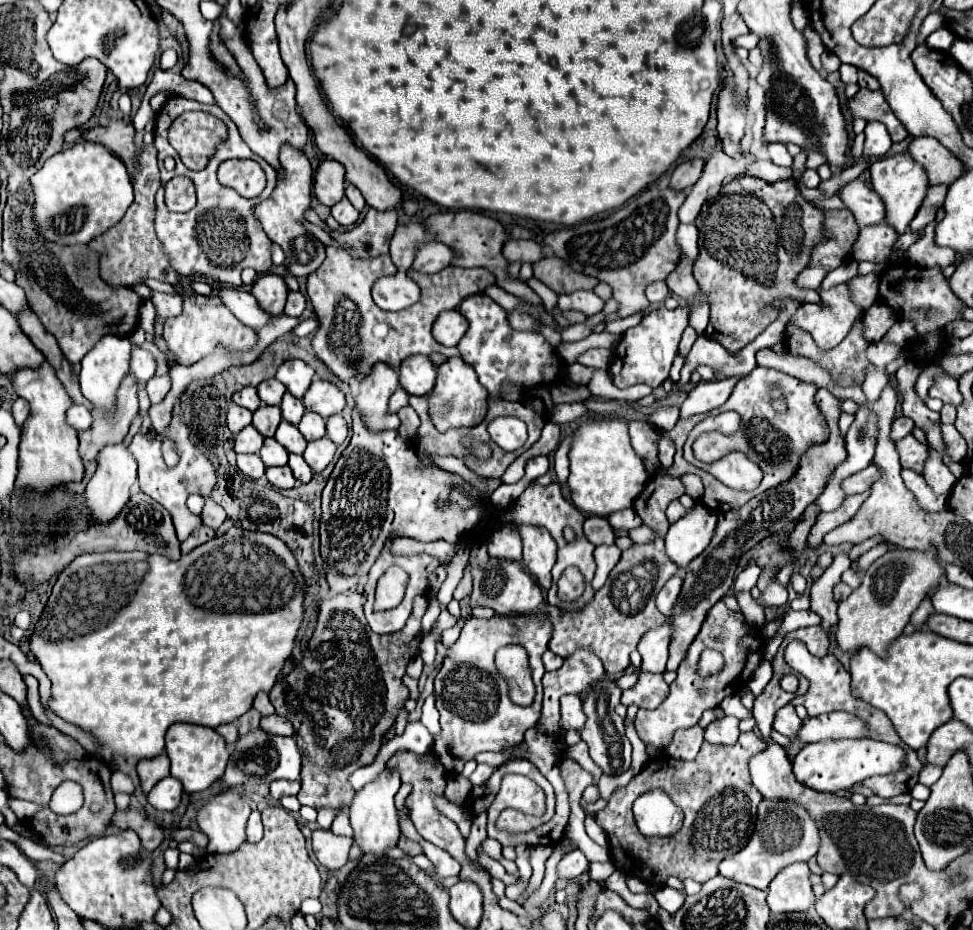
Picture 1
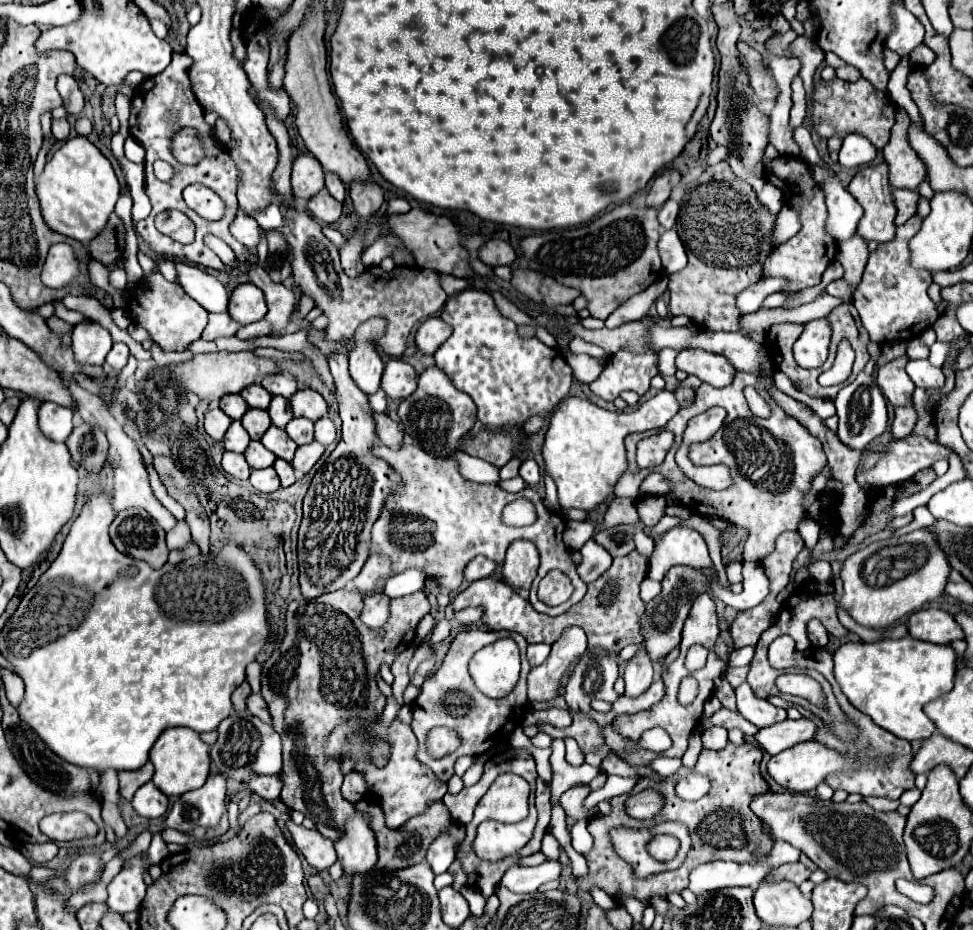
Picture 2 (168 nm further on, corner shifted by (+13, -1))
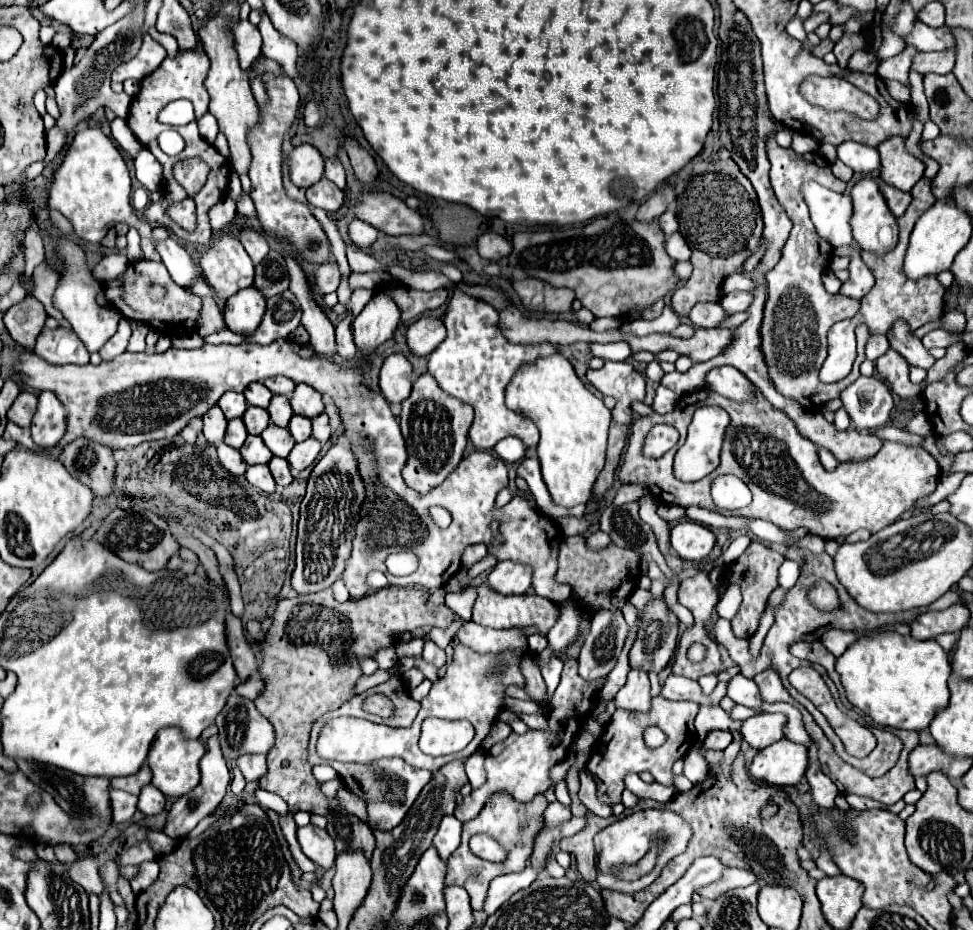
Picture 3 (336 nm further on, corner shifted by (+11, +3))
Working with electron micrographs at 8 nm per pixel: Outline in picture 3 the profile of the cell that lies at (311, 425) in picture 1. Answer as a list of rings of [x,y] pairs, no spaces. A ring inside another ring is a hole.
[[[292,416],[288,430],[296,442],[304,442],[306,438],[312,436],[312,422],[310,418],[304,418],[304,416]]]

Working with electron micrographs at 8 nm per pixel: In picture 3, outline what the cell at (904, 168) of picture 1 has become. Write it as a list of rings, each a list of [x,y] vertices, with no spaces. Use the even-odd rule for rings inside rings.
[[[864,176],[854,188],[852,188],[852,202],[854,202],[854,218],[850,220],[852,224],[852,234],[854,240],[858,242],[858,246],[862,250],[870,250],[870,252],[878,252],[884,254],[888,250],[892,250],[898,242],[898,224],[894,214],[890,212],[882,192],[880,192],[880,178],[876,176]]]

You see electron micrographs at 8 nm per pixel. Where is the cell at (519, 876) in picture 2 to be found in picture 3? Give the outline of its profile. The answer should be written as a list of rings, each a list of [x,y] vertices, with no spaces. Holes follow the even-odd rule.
[[[526,866],[522,872],[512,872],[512,874],[504,874],[504,876],[494,878],[490,882],[484,912],[494,914],[514,892],[528,888],[536,878],[538,878],[538,868],[534,868],[534,866]]]

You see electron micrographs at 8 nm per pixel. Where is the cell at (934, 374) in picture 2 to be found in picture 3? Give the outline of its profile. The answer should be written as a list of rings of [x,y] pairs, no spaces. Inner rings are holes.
[[[896,322],[894,324],[894,330],[890,330],[888,340],[890,340],[890,346],[908,360],[910,366],[918,366],[918,368],[924,368],[924,370],[932,368],[934,358],[922,346],[920,338],[916,338],[912,334],[912,330],[904,322]]]

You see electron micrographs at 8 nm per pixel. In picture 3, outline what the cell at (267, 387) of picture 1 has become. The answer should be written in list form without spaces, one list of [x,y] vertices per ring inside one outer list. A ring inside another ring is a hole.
[[[252,382],[252,384],[246,386],[244,396],[246,396],[248,404],[258,406],[258,408],[266,408],[268,402],[270,402],[270,398],[272,398],[272,392],[270,392],[264,384],[260,384],[260,382]]]

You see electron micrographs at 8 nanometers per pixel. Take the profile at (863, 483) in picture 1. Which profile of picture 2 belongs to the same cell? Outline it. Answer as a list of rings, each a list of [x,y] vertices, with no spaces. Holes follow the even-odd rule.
[[[912,434],[890,444],[892,446],[886,450],[886,456],[872,470],[856,476],[856,482],[862,488],[904,482],[918,470],[930,468],[936,460],[944,460],[948,458],[948,454],[954,454],[950,446],[928,442],[926,438]]]

